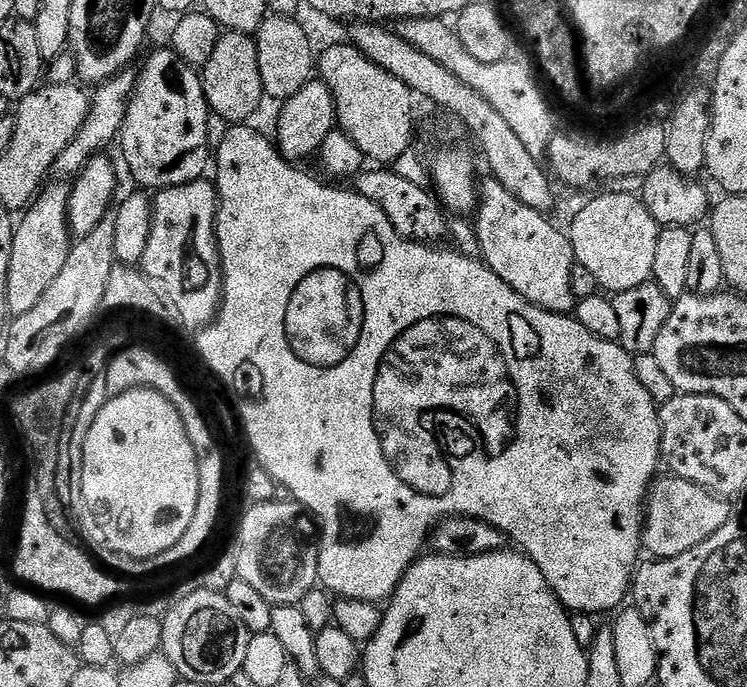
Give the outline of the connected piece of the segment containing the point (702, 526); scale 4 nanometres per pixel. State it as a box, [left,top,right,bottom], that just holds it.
[642,474,730,560]

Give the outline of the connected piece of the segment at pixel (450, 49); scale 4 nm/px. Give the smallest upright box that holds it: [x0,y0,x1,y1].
[394,18,558,157]

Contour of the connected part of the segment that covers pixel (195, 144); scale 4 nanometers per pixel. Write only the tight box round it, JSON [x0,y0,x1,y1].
[118,47,210,190]

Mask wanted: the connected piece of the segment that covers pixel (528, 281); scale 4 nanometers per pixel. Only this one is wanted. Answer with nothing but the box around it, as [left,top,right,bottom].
[474,178,578,313]

